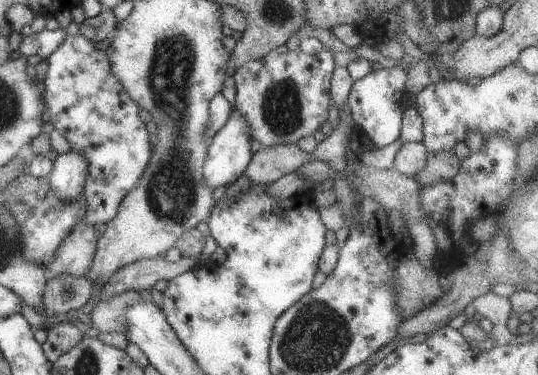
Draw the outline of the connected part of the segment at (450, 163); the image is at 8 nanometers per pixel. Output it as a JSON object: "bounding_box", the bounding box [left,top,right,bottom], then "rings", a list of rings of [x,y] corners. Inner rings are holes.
{"bounding_box":[414,151,460,187],"rings":[[[429,151],[427,165],[414,178],[425,187],[449,181],[459,173],[459,165],[460,160],[453,151]]]}

